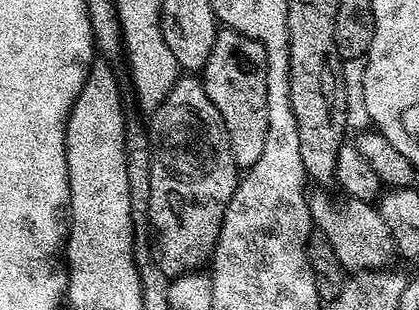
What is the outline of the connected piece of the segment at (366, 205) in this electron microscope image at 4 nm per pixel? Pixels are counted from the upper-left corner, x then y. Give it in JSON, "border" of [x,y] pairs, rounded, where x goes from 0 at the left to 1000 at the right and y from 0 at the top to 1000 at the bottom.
{"border":[[[759,613],[759,623],[737,635],[740,706],[747,732],[778,761],[783,781],[800,800],[802,819],[819,845],[833,845],[852,832],[862,813],[874,813],[864,839],[876,868],[912,871],[924,861],[931,835],[943,835],[940,784],[931,765],[926,729],[916,729],[916,703],[902,687],[890,655],[871,645],[823,639],[797,671],[776,616]]]}

